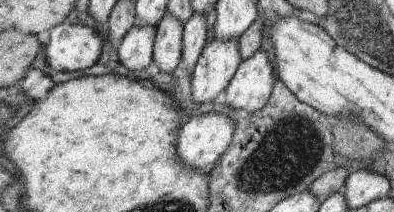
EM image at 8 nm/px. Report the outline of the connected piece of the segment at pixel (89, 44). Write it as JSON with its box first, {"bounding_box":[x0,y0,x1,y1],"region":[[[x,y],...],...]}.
{"bounding_box":[45,21,106,71],"region":[[[65,21],[50,31],[45,61],[55,71],[85,71],[100,63],[106,44],[102,29]]]}

